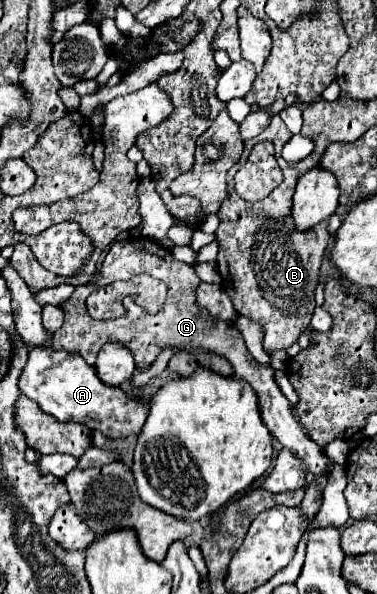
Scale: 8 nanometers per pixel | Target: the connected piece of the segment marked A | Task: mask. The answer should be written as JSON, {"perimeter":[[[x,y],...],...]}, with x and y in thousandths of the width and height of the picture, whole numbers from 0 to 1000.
{"perimeter":[[[82,584],[72,614],[50,638],[56,662],[93,675],[109,692],[141,699],[156,709],[199,709],[231,715],[241,726],[263,722],[279,736],[332,739],[369,732],[395,695],[395,678],[363,675],[332,665],[316,652],[268,645],[241,614],[215,598],[178,591],[141,591],[135,584]]]}

